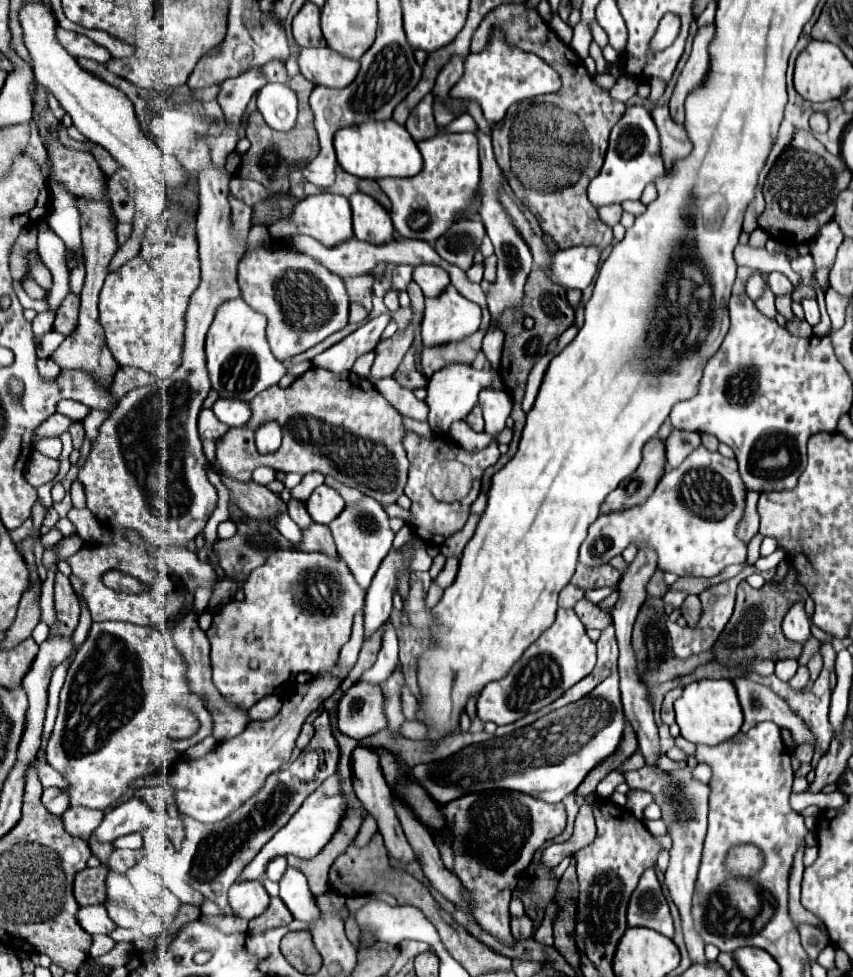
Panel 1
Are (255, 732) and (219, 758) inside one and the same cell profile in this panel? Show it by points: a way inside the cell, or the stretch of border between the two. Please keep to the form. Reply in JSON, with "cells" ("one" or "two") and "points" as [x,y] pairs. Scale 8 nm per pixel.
{"cells":"one","points":[[234,763]]}

